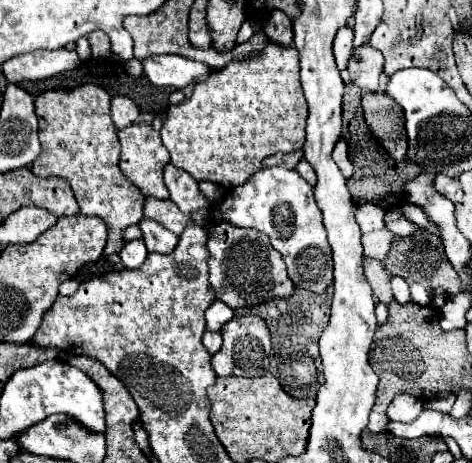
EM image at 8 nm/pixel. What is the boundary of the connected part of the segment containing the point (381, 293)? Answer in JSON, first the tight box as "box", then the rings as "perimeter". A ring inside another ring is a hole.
{"box":[364,257,392,303],"perimeter":[[[364,257],[364,275],[376,295],[378,301],[390,303],[392,301],[392,289],[390,289],[390,275],[384,269],[382,261]]]}

